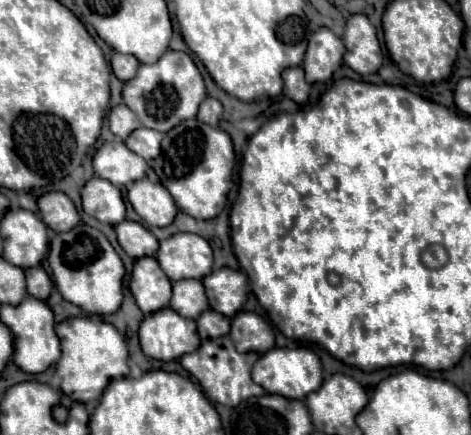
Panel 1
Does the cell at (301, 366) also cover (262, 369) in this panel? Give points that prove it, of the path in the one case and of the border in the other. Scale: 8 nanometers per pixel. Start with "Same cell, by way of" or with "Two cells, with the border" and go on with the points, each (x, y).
Same cell, by way of (277, 358)

